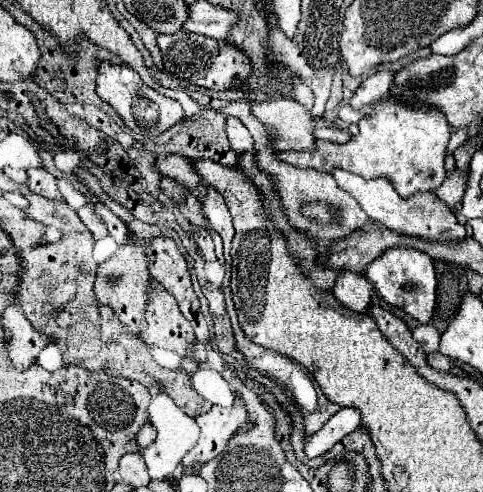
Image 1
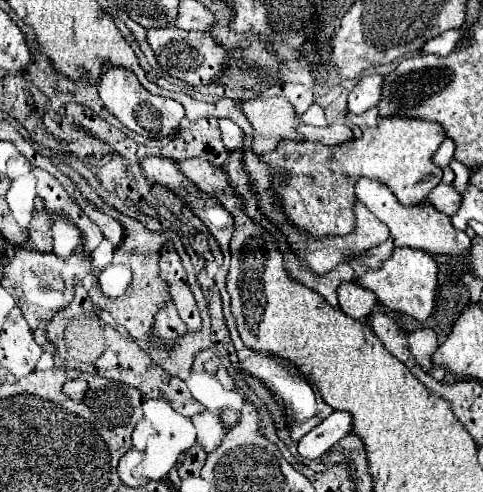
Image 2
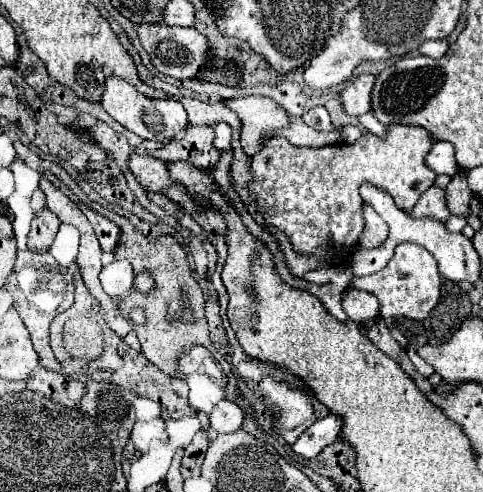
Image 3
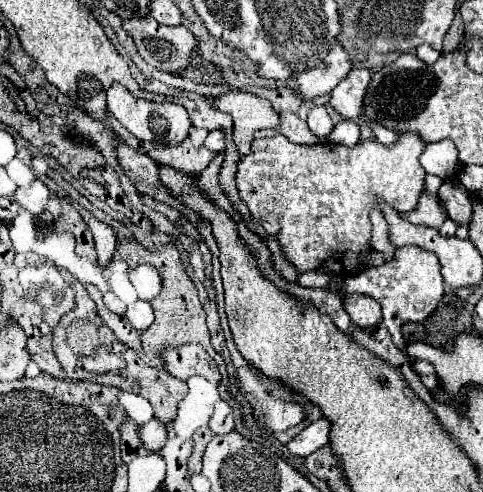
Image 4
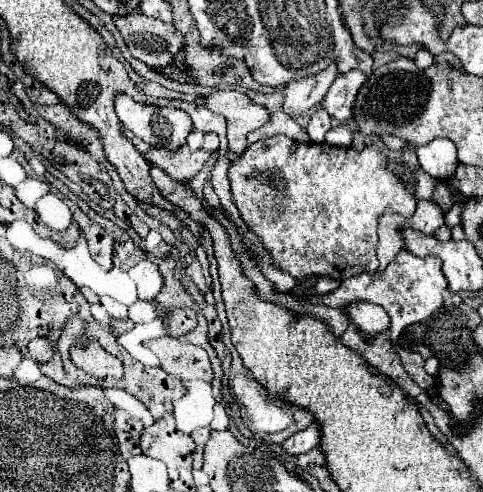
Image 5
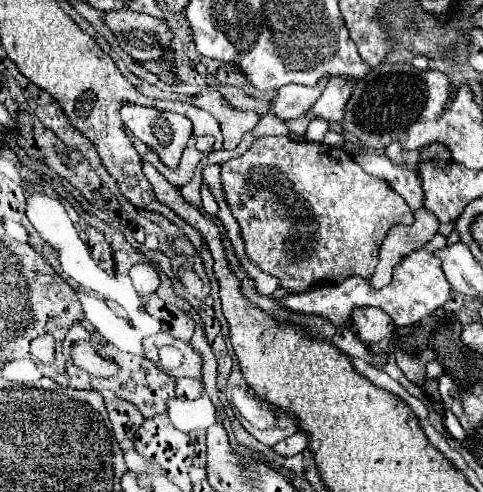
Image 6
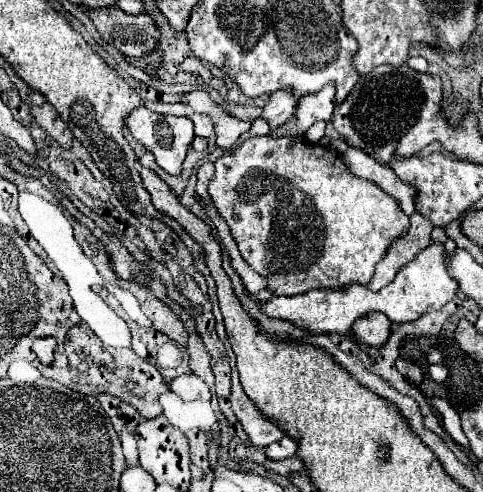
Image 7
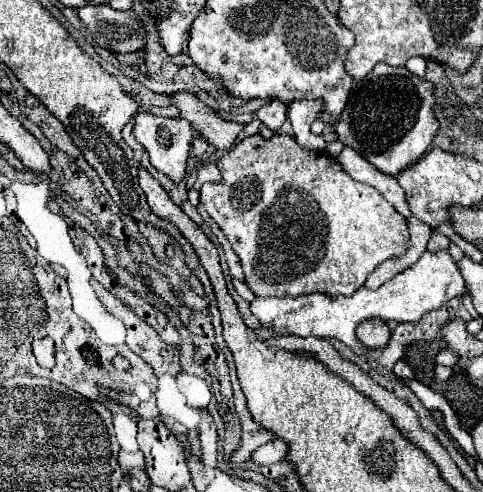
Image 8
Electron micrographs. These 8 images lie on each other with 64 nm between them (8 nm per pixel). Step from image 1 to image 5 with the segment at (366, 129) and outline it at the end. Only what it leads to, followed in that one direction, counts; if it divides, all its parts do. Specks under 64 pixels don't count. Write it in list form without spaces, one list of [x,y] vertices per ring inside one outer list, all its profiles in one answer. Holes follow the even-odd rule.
[[[272,136],[272,138],[262,138],[262,140],[254,142],[254,144],[250,144],[248,150],[238,160],[232,162],[232,166],[228,170],[228,176],[230,176],[230,186],[232,186],[234,202],[236,202],[238,210],[242,212],[242,218],[262,238],[264,246],[272,252],[272,258],[274,258],[278,268],[290,272],[296,280],[302,280],[306,276],[330,276],[334,280],[344,280],[344,278],[350,278],[350,276],[358,276],[360,272],[376,272],[378,270],[378,260],[376,260],[376,244],[378,244],[378,240],[376,240],[376,224],[378,224],[378,216],[382,216],[382,214],[412,216],[412,212],[416,210],[416,198],[414,198],[416,176],[414,176],[414,170],[418,170],[420,164],[418,164],[418,156],[416,156],[414,146],[404,144],[400,160],[412,172],[410,182],[406,182],[404,178],[400,178],[396,172],[392,172],[388,168],[390,158],[376,144],[370,144],[370,146],[364,146],[362,150],[356,150],[356,148],[330,146],[326,142],[322,142],[322,144],[312,144],[312,142],[310,144],[298,144],[298,142],[294,142],[294,140],[286,138],[286,136]]]

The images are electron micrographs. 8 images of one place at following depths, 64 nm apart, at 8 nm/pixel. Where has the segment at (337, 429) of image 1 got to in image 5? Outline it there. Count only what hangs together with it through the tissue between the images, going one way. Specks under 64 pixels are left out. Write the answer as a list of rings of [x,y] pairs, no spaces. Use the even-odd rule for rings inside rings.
[[[316,422],[310,424],[306,430],[296,432],[294,436],[290,436],[290,438],[282,444],[282,448],[284,448],[288,454],[292,454],[292,456],[310,452],[312,448],[320,446],[320,440],[322,440],[322,432],[320,432],[320,428],[322,428],[322,426],[318,426]]]

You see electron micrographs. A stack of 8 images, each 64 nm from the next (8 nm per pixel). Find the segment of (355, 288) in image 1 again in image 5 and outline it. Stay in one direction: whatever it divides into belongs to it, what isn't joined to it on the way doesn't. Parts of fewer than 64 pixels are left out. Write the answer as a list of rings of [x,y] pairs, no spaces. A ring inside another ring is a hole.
[[[352,302],[346,308],[348,318],[368,336],[376,336],[380,332],[388,330],[388,314],[378,306],[378,304],[368,304],[368,302]]]

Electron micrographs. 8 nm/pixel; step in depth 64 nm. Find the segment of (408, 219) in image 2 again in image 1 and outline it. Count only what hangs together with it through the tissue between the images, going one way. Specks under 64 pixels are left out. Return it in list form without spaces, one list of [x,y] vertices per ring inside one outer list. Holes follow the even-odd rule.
[[[340,168],[332,170],[332,178],[336,184],[348,192],[350,196],[356,198],[360,208],[372,218],[382,222],[386,228],[396,230],[400,234],[410,234],[426,240],[454,240],[454,238],[464,238],[466,230],[454,216],[454,212],[434,194],[434,192],[416,192],[410,198],[400,198],[396,188],[388,182],[388,178],[374,178],[374,180],[364,180],[356,174],[344,172]]]

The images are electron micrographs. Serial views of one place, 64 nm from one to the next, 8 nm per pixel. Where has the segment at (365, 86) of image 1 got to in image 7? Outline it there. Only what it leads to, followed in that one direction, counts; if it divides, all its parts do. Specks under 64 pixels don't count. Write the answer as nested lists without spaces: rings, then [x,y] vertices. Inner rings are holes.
[[[326,84],[318,94],[308,94],[300,100],[300,108],[296,110],[298,126],[302,132],[306,132],[316,120],[330,122],[334,118],[336,110],[336,86]]]

